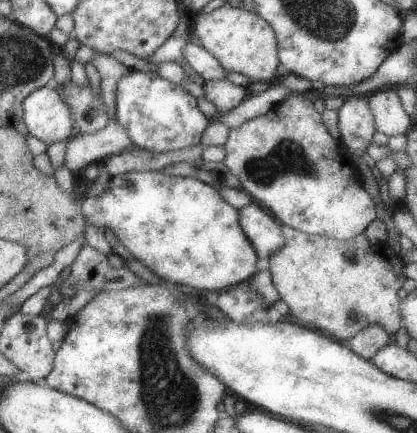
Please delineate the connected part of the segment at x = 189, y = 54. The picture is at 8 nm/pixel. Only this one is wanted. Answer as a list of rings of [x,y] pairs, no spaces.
[[[190,41],[183,46],[183,62],[189,64],[204,81],[223,80],[228,72],[201,45],[192,44]]]

